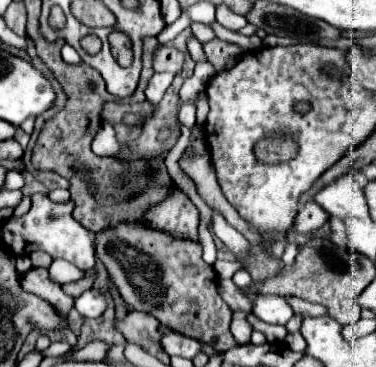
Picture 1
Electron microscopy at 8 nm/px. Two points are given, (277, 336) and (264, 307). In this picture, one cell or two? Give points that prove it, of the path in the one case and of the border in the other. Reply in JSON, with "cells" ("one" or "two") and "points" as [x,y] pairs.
{"cells":"two","points":[[252,313],[255,314],[260,320],[263,320],[268,324],[285,325]]}

